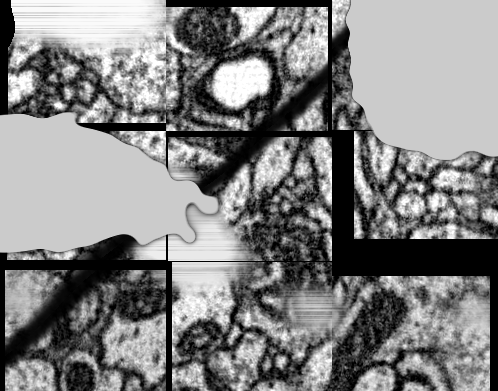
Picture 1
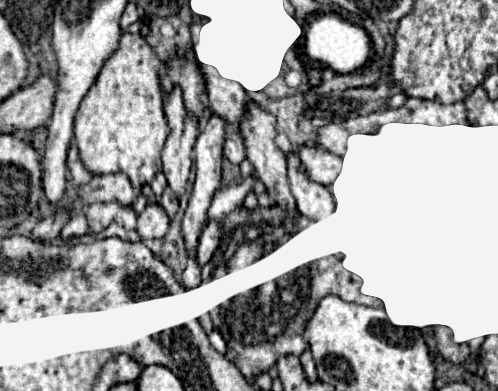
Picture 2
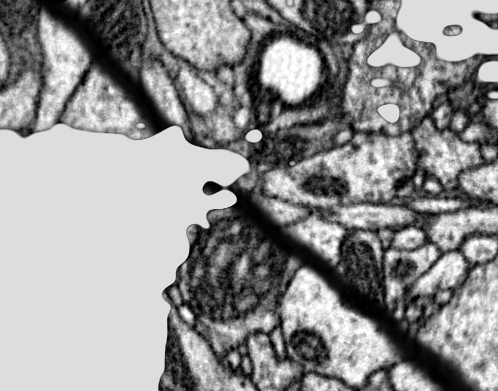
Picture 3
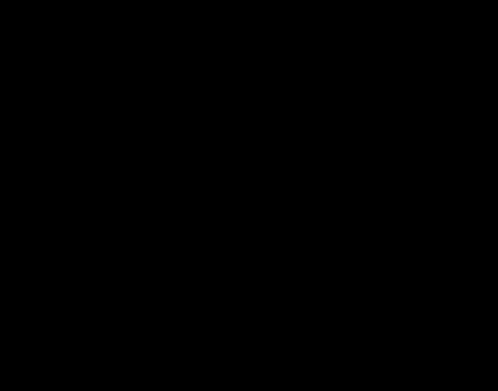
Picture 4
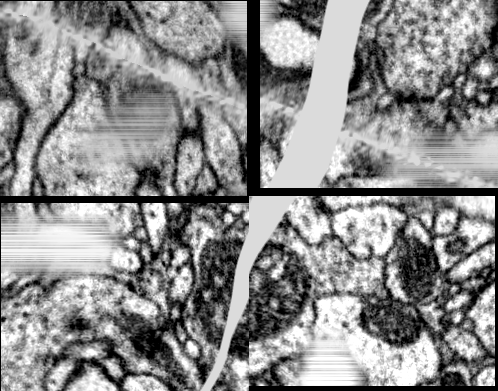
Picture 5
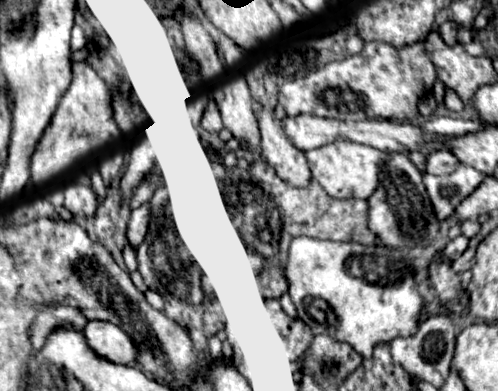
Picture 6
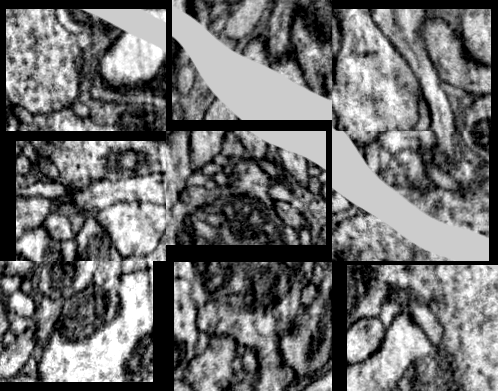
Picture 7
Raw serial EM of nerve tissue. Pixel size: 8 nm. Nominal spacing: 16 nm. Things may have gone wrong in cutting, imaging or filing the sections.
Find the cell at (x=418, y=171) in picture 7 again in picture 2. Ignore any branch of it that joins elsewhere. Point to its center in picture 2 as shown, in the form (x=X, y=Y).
(x=100, y=216)

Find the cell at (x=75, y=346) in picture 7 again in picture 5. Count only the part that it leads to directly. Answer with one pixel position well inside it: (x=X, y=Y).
(x=374, y=348)

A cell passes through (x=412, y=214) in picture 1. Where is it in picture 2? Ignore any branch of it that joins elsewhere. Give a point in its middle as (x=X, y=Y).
(x=154, y=224)

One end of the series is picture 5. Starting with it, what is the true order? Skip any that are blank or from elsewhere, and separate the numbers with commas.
5, 7, 6, 1, 3, 2

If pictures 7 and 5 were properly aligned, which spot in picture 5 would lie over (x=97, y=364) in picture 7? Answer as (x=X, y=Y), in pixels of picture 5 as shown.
(x=386, y=367)

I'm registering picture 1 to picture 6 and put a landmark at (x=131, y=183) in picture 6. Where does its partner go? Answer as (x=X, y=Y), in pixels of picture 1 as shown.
(x=361, y=188)

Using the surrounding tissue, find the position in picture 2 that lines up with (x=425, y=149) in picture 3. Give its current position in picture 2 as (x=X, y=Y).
(x=478, y=119)

